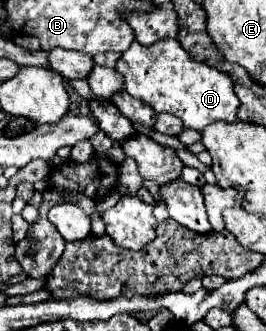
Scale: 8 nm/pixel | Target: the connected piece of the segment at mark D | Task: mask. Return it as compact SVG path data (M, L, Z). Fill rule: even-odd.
M162 38L152 46L132 42L132 46L122 52L120 60L116 62L116 70L124 76L126 92L130 96L150 104L156 112L178 116L186 128L200 132L204 126L208 126L208 122L236 120L240 102L234 94L232 78L204 62L192 60L176 38Z

